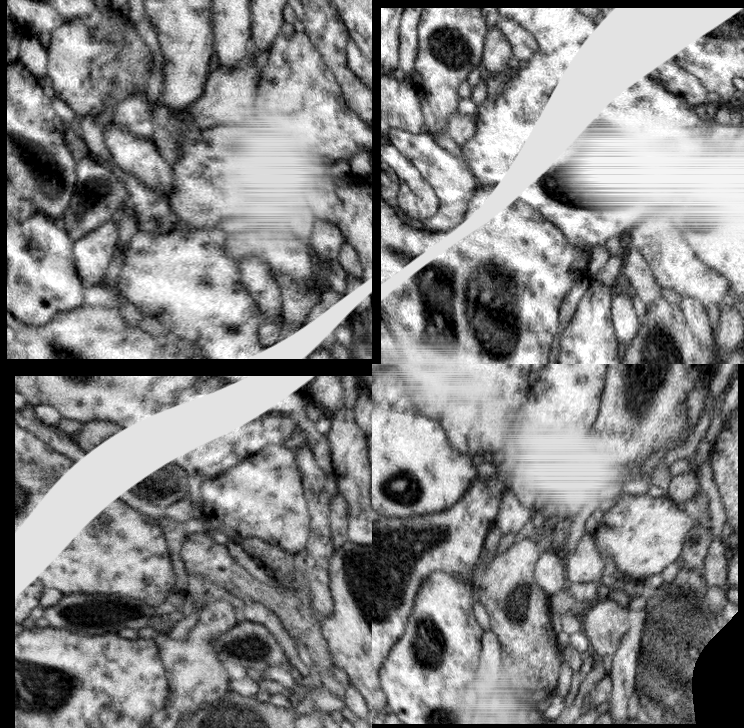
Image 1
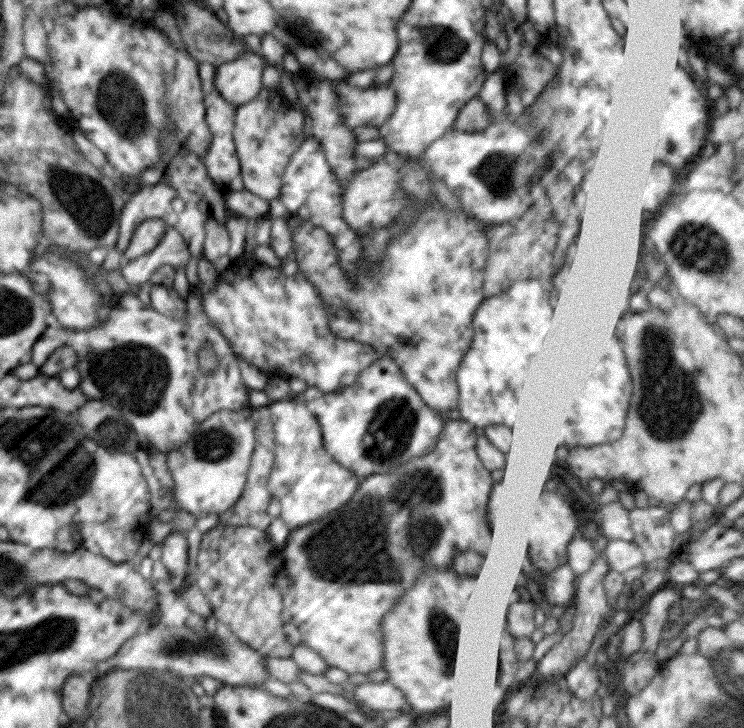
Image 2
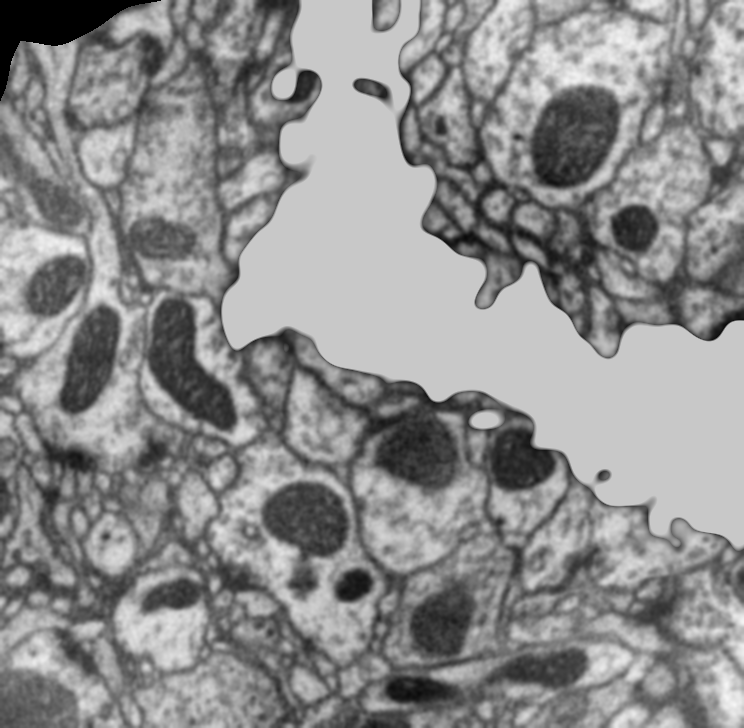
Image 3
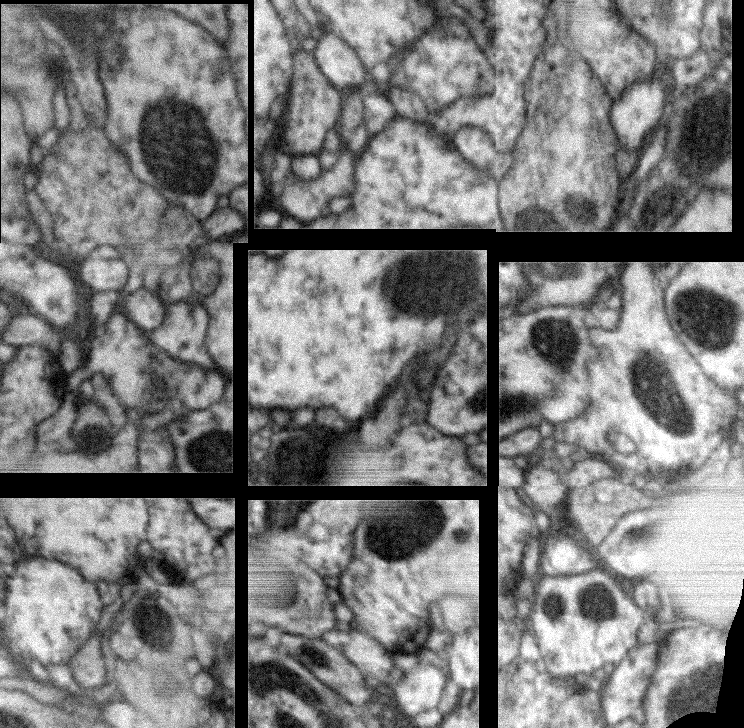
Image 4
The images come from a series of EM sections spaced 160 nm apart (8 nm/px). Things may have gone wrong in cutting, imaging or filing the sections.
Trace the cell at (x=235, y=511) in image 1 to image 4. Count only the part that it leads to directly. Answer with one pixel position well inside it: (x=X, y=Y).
(x=213, y=453)

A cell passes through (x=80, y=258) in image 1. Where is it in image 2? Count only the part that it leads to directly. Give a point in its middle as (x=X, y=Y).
(x=148, y=234)

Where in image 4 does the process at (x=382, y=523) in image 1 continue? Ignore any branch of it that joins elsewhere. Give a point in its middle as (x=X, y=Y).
(x=432, y=527)

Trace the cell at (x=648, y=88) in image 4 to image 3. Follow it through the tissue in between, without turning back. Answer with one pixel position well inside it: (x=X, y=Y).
(x=103, y=153)

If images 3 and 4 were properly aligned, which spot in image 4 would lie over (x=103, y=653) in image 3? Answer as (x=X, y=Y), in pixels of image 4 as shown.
(x=638, y=650)

